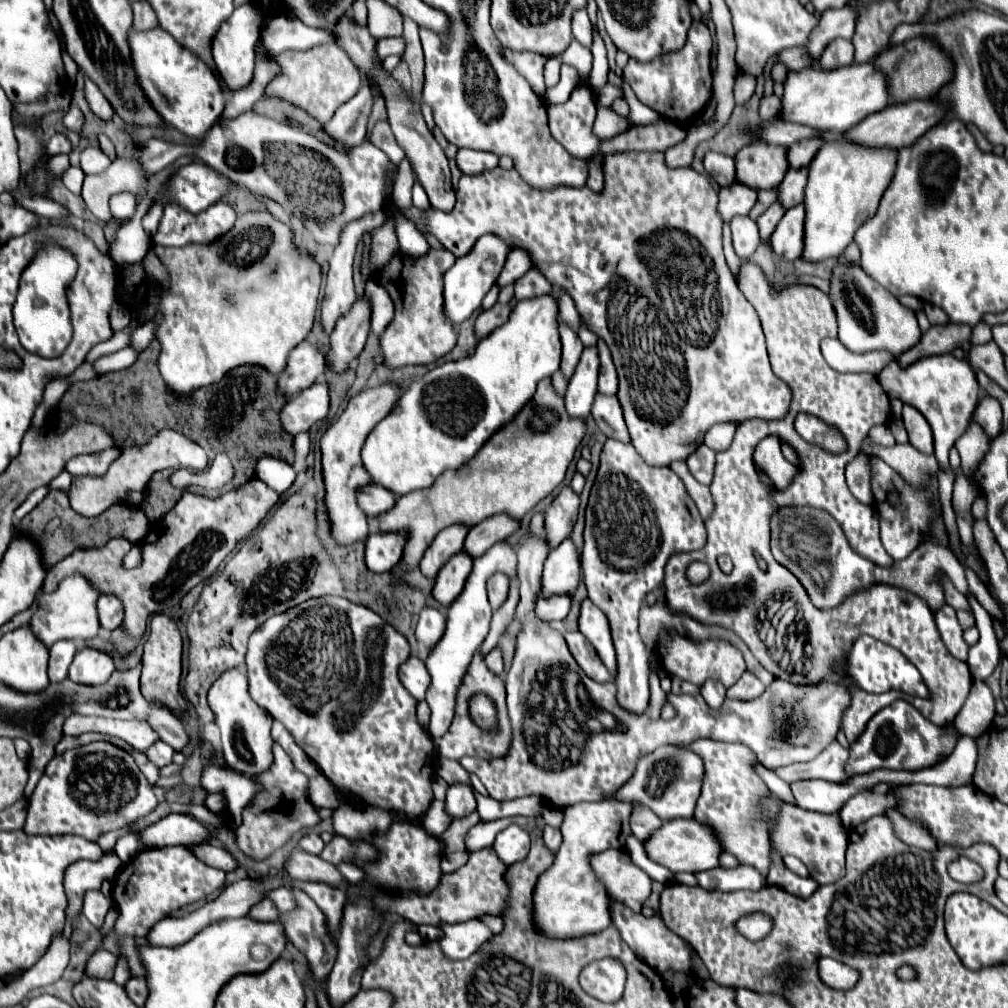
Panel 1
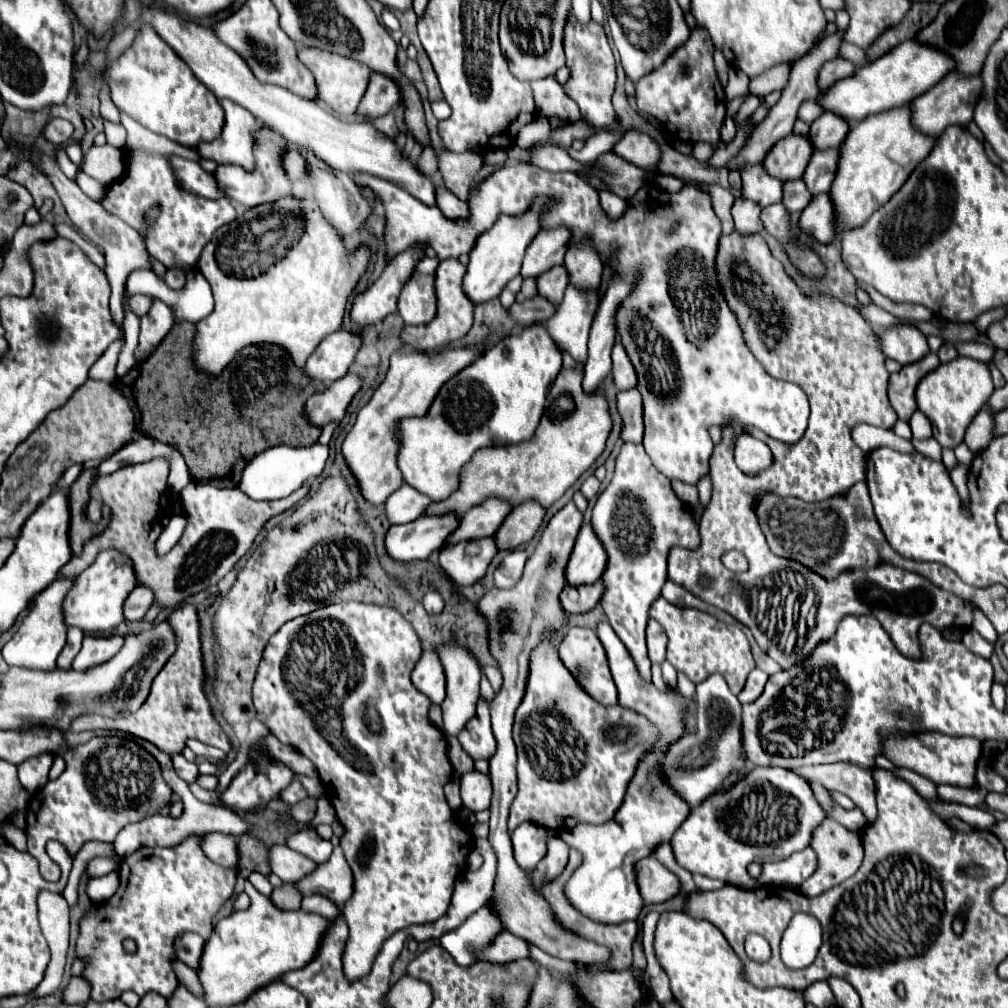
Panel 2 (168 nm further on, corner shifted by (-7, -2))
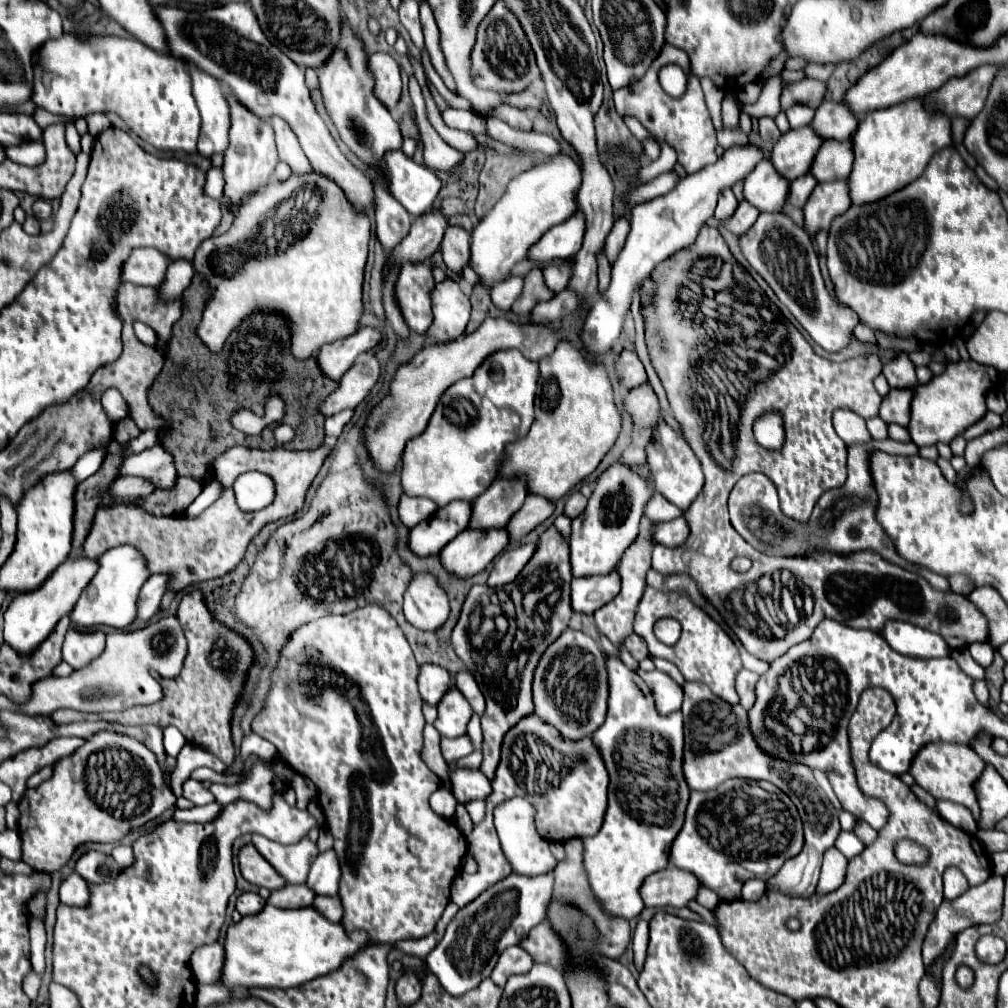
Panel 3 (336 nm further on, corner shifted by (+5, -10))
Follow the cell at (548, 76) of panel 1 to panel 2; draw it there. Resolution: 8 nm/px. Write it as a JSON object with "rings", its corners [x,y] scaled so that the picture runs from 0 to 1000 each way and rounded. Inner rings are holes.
{"rings":[[[551,75],[529,79],[527,87],[533,97],[533,107],[537,109],[537,115],[555,115],[563,121],[572,121],[576,117],[574,105],[568,103],[564,95],[561,95],[561,89]]]}

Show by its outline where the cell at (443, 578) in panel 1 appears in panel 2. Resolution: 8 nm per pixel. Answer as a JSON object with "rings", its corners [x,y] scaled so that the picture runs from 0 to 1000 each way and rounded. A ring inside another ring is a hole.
{"rings":[[[489,534],[465,536],[439,544],[436,548],[436,560],[453,581],[469,581],[475,573],[481,571],[483,562],[491,550],[493,542]]]}

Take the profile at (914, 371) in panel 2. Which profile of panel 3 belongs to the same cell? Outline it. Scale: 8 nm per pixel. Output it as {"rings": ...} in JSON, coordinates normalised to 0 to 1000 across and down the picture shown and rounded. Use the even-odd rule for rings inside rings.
{"rings":[[[884,387],[874,399],[872,415],[880,421],[888,419],[892,423],[900,423],[902,421],[904,395],[906,395],[904,387]]]}

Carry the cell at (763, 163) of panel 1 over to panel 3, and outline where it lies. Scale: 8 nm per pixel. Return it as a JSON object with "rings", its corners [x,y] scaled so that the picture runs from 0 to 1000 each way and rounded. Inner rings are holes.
{"rings":[[[807,125],[783,129],[767,145],[765,161],[771,165],[773,173],[779,173],[779,177],[793,177],[795,173],[803,171],[814,143],[816,137],[807,129]]]}

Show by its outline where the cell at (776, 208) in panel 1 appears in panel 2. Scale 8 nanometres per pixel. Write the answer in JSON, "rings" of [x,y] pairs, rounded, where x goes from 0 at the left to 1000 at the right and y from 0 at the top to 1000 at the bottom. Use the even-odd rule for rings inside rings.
{"rings":[[[787,179],[787,181],[781,181],[777,185],[777,198],[775,198],[775,202],[779,204],[779,208],[783,212],[795,210],[803,200],[805,200],[805,192],[799,188],[799,183],[795,179]]]}

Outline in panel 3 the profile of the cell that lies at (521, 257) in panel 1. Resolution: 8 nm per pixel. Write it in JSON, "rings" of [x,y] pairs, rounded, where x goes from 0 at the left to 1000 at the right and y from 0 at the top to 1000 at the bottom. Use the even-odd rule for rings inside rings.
{"rings":[[[572,208],[564,218],[561,218],[555,224],[549,224],[549,228],[545,228],[537,236],[537,240],[533,240],[525,248],[525,258],[549,260],[566,256],[576,246],[578,232],[580,232],[580,212]]]}

